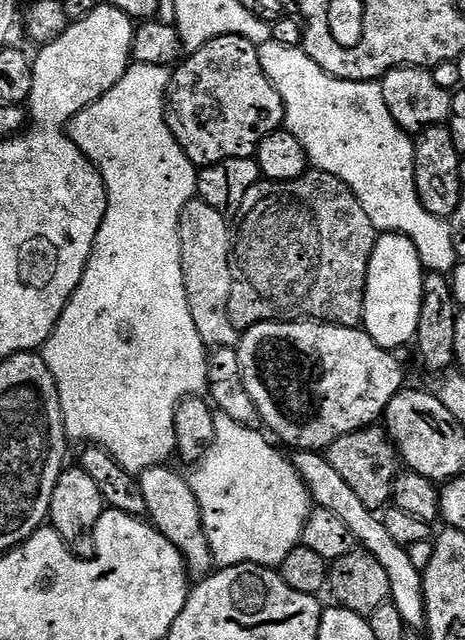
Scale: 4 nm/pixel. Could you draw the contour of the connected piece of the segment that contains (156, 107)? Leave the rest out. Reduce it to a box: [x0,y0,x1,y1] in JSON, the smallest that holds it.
[41,62,209,473]

